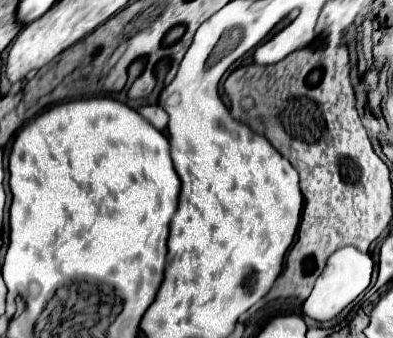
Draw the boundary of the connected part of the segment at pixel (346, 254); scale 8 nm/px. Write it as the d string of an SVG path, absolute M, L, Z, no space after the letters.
M343 247L337 249L329 261L325 271L319 275L311 295L307 297L305 305L303 305L303 313L315 321L331 321L333 317L337 317L353 299L357 299L361 295L361 291L365 291L371 283L371 273L373 273L373 259L367 253L357 251L355 247Z

